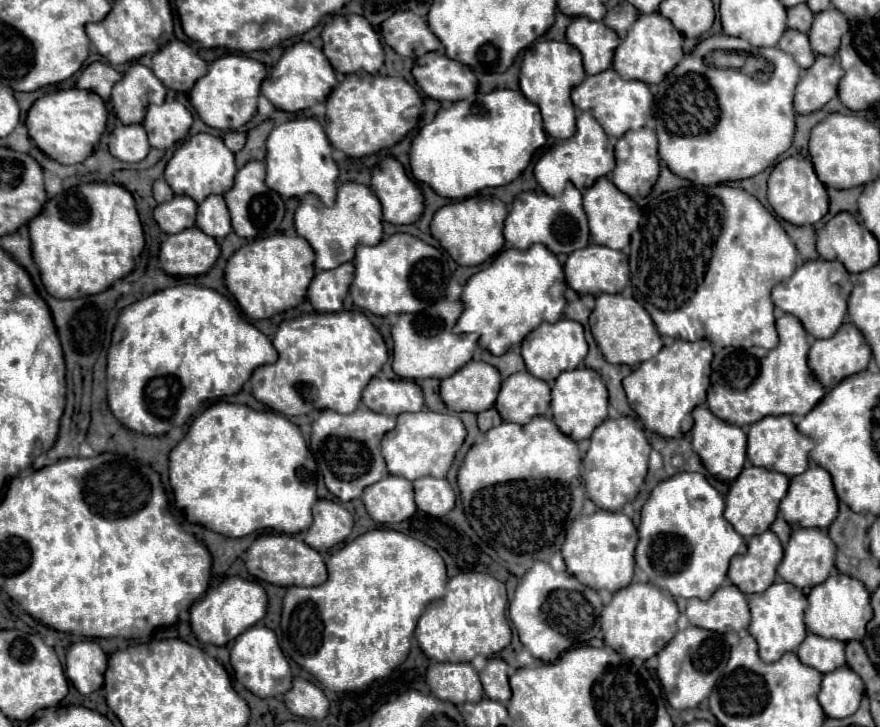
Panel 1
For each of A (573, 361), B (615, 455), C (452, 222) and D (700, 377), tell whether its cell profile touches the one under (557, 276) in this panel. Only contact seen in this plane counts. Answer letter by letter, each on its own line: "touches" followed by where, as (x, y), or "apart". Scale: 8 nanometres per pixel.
A: touches (538, 326)
B: apart
C: touches (498, 252)
D: apart

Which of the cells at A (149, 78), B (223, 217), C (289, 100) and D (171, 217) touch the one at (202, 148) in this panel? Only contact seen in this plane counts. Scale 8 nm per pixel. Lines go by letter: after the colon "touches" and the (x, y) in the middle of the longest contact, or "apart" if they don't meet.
A: apart
B: touches (209, 195)
C: apart
D: touches (188, 196)

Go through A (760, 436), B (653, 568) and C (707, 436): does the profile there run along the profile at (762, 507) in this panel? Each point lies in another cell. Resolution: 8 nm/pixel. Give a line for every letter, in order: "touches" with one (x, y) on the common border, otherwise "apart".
A: touches (769, 469)
B: touches (730, 522)
C: touches (738, 474)

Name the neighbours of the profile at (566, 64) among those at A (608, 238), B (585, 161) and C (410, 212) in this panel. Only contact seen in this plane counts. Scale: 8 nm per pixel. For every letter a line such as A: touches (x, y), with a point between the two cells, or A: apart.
A: apart
B: touches (574, 129)
C: apart

